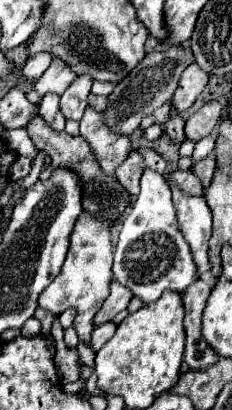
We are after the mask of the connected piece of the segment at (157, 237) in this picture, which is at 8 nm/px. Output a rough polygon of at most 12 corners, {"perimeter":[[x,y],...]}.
{"perimeter":[[144,169],[116,281],[154,303],[196,281],[170,185]]}

